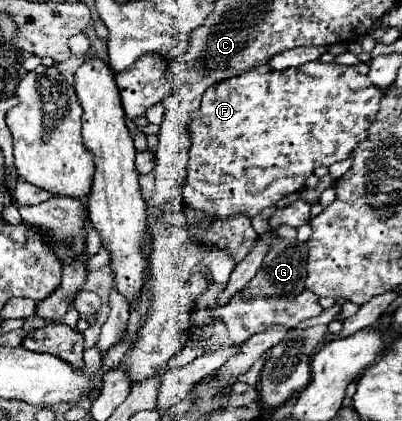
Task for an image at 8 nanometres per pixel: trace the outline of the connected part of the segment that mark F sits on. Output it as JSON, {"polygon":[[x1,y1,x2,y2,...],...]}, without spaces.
{"polygon":[[321,61,285,71,271,71,269,65,259,65,215,83,205,91,201,107,189,125,191,151,183,185,187,205,221,219,231,215,255,217,281,197,299,191,317,167,329,167,335,161,347,159,369,137,369,125,379,113,381,99,383,91,373,87,369,77,361,75,355,67]]}

